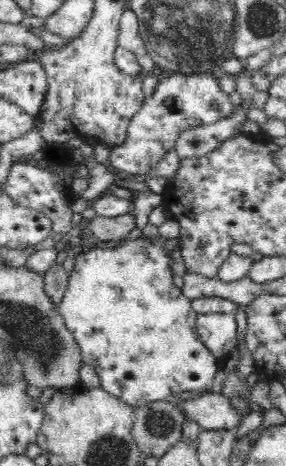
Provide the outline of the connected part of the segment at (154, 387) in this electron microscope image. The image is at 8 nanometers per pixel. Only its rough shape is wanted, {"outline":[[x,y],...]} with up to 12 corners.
{"outline":[[168,239],[74,251],[58,311],[134,408],[212,384]]}

